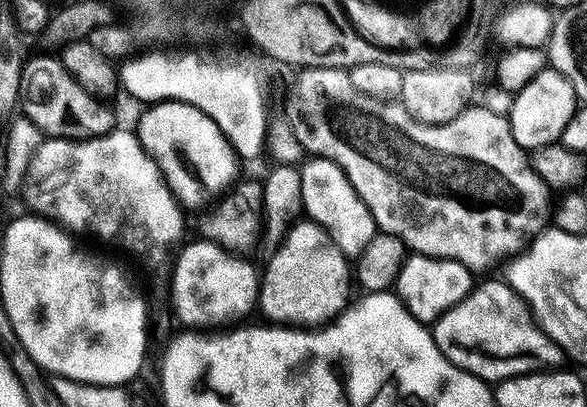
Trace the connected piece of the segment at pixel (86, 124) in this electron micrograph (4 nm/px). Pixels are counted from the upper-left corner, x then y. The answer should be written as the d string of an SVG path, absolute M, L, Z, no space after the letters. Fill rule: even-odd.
M43 55L26 64L23 73L27 80L19 94L19 109L37 129L38 134L52 139L61 137L64 141L89 141L113 132L113 113L104 100L92 97L53 55Z

